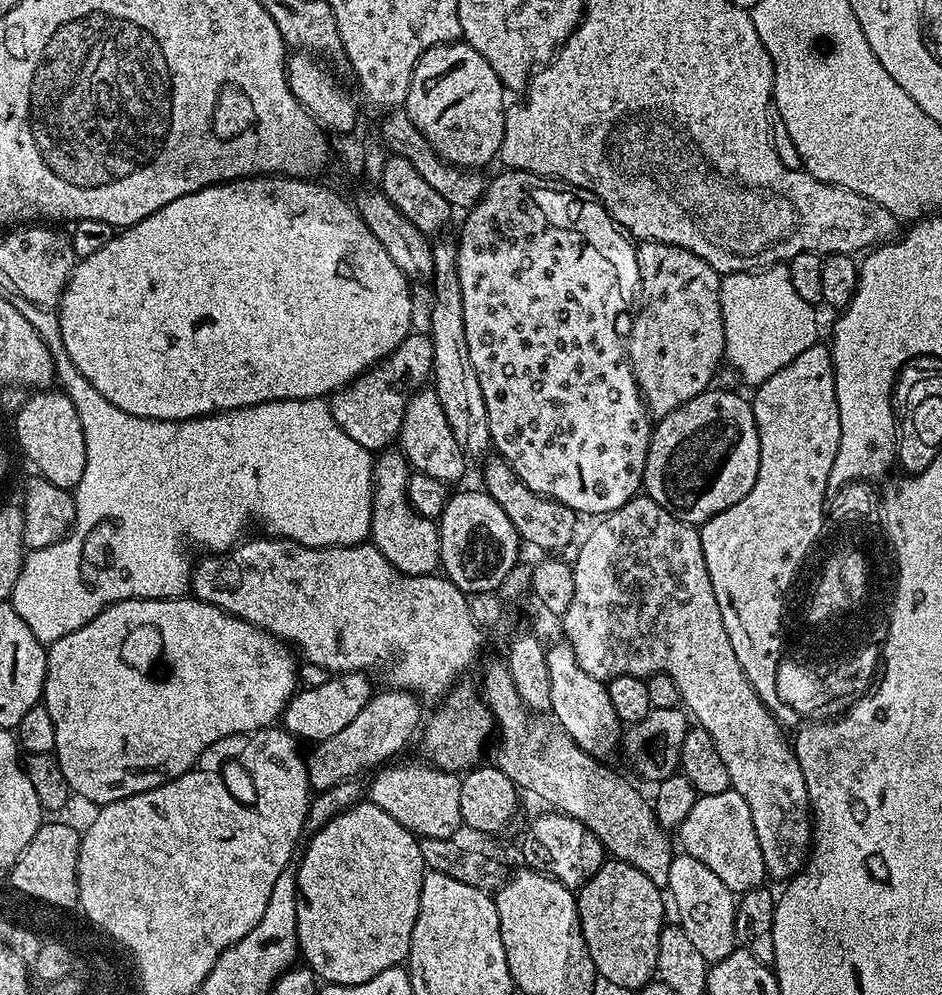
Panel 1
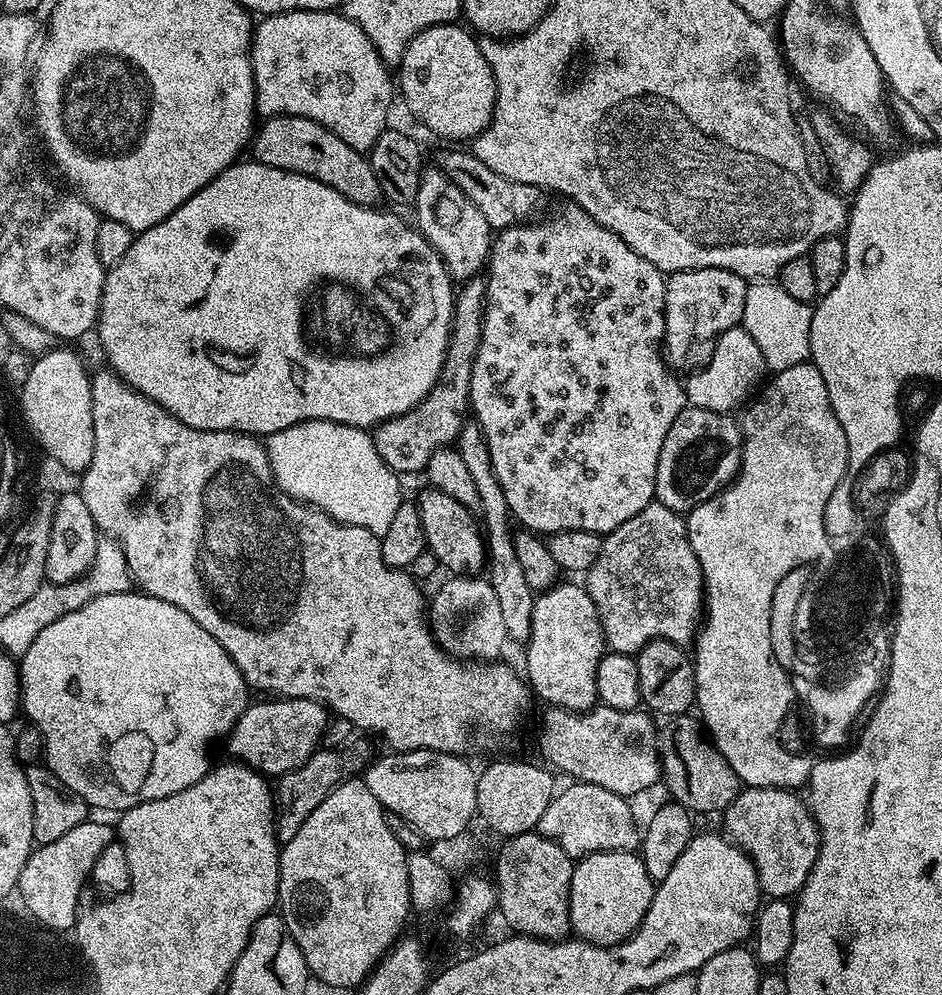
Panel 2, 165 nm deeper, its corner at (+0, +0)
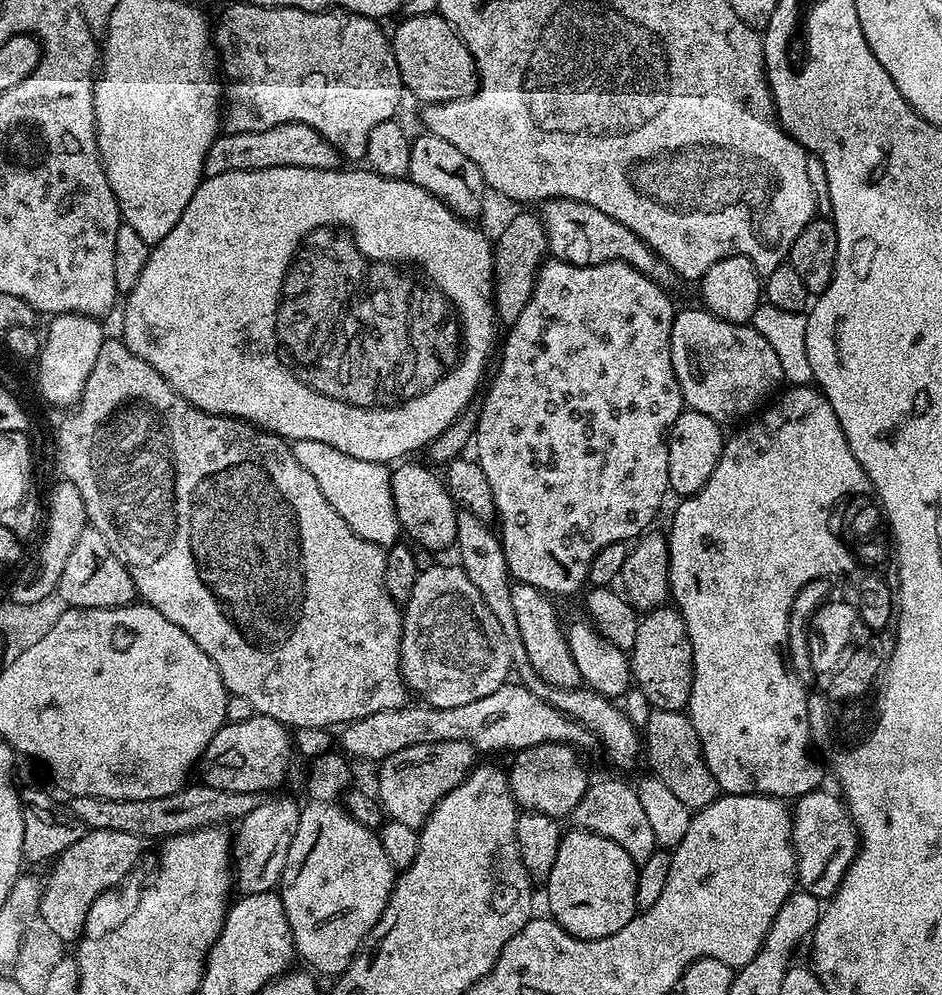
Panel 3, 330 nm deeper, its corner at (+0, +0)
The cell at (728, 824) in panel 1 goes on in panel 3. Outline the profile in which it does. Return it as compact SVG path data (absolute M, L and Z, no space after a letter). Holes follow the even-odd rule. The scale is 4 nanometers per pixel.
M817 790L807 792L805 796L799 797L795 801L792 813L792 848L796 851L796 875L798 884L803 891L814 894L821 902L831 900L832 896L840 888L840 883L844 880L844 875L848 872L848 867L852 865L858 851L858 837L856 834L856 824L852 816L848 813L848 806L835 791L824 792Z

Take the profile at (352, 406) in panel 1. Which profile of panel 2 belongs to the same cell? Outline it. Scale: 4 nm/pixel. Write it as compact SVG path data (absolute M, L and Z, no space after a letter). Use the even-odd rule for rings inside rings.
M483 275L463 281L461 288L464 289L461 292L459 289L455 297L454 327L452 337L448 340L448 359L444 361L436 387L430 390L430 394L420 405L411 408L405 416L396 416L392 420L377 424L372 432L372 441L382 462L386 462L386 466L390 466L397 474L423 473L437 450L455 445L462 426L466 423L470 412L470 374L484 325L482 313L485 283Z

